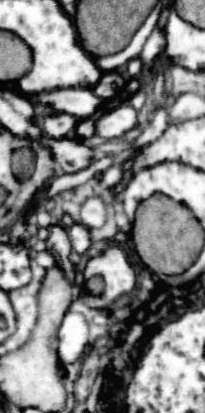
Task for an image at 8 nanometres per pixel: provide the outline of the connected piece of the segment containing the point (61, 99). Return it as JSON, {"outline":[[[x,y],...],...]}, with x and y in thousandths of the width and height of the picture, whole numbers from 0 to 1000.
{"outline":[[[298,213],[259,223],[200,223],[161,237],[278,271],[337,271],[346,281],[376,281],[385,295],[463,276],[463,262],[493,252],[493,242],[434,213]]]}

